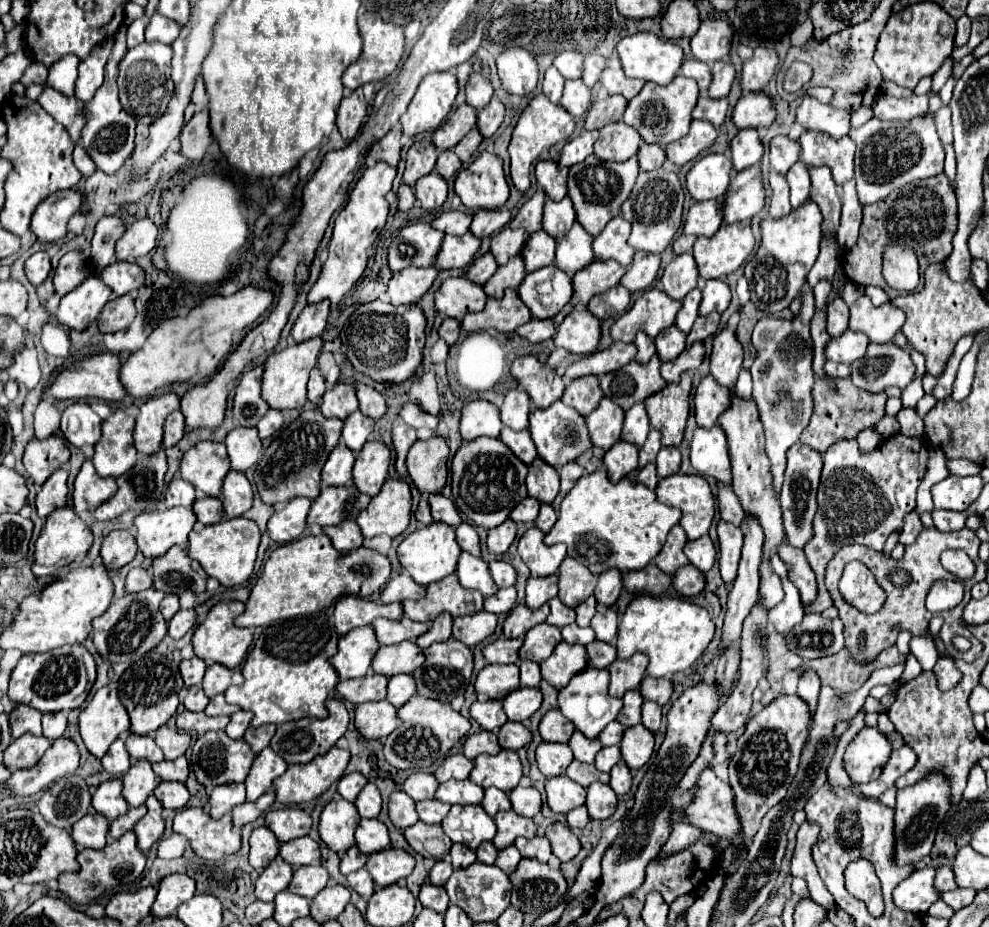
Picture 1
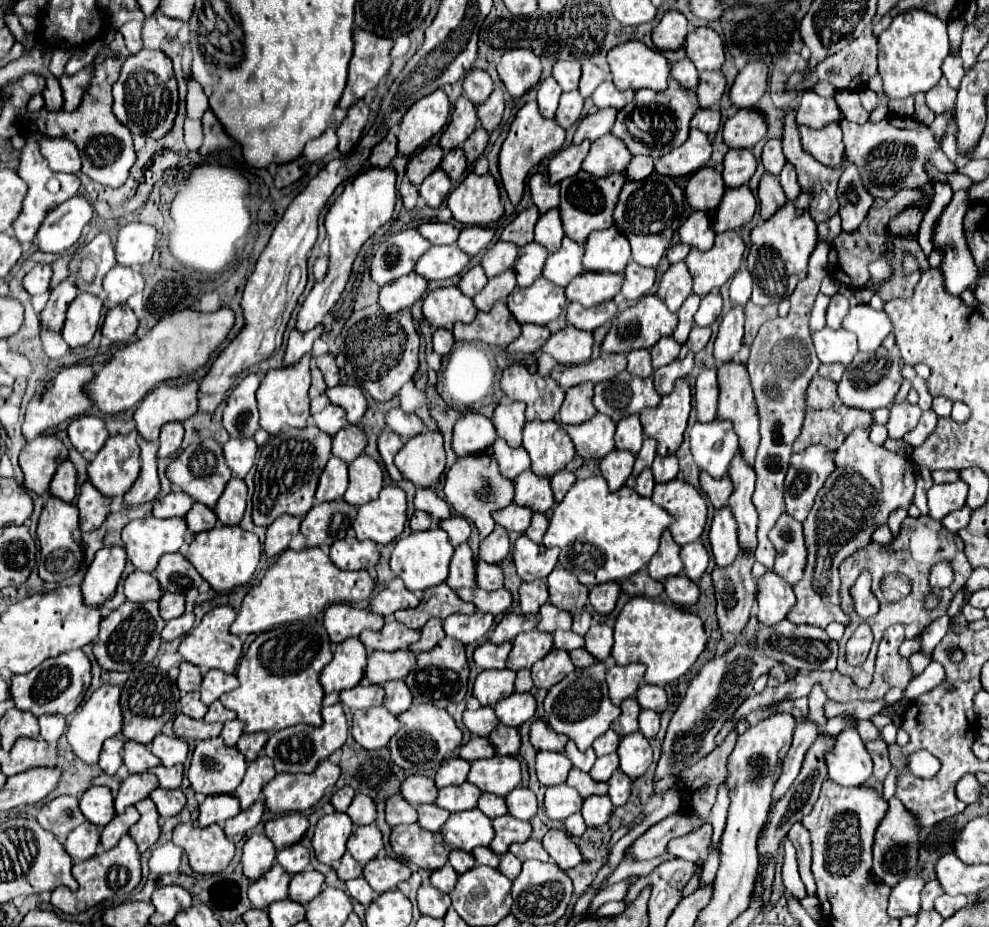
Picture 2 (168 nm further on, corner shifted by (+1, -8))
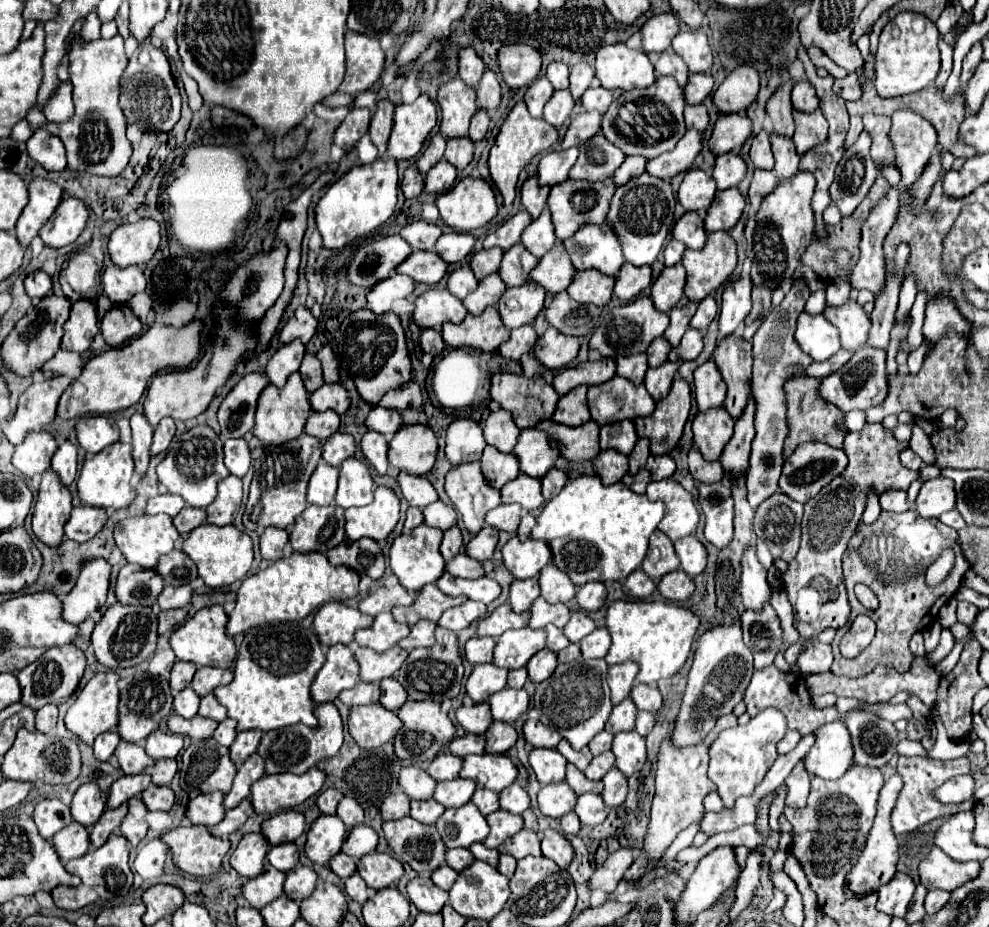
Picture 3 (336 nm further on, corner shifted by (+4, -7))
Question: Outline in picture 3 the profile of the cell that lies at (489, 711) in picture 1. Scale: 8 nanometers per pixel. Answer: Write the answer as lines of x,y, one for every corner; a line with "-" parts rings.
476,703
470,707
460,707
456,711
456,719
466,731
482,735
488,729
488,725
492,723
490,705
488,703

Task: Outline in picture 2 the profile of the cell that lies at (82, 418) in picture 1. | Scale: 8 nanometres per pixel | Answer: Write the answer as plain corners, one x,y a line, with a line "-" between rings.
91,414
75,418
69,424
67,434
75,450
81,454
97,454
109,436
103,426
103,420

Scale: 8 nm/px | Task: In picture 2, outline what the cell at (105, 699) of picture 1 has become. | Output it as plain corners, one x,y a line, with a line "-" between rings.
105,684
99,690
91,694
91,698
81,706
81,710
75,714
67,728
67,740
73,748
73,752
87,764
97,764
101,746
107,738
113,738
121,734
123,730
123,716
121,716
121,706
119,706
119,686

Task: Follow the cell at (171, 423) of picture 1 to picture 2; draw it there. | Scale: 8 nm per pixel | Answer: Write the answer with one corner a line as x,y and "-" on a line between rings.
169,422
161,428
161,438
159,438
159,458
171,456
181,448
183,442
183,424
181,422

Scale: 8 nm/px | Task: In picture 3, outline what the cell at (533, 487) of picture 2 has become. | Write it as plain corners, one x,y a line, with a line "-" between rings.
520,473
514,481
506,483
500,489
500,495
502,503
518,503
526,511
536,511
544,503
544,497
540,493
540,479
528,477
524,473

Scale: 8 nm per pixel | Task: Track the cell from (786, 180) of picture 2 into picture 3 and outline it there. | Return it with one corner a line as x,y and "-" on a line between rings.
770,131
770,145
772,145
774,159
776,159
776,165
774,165
776,177
784,179
784,177
790,177
792,173
796,173
800,157
794,151
792,139
786,135
778,135
776,131

